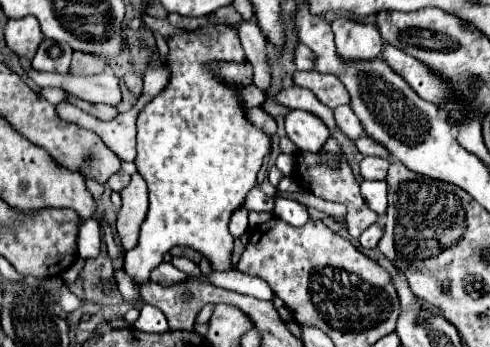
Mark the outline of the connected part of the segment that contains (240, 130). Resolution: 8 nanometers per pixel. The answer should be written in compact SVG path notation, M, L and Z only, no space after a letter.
M206 25L198 31L184 31L168 37L168 53L162 55L154 51L150 55L150 69L166 69L168 83L164 89L152 97L144 109L138 113L138 173L148 183L150 191L150 209L146 221L140 229L140 239L134 249L124 255L124 271L138 283L150 279L150 271L162 263L166 251L174 245L188 245L212 261L212 267L222 271L230 269L232 243L234 237L228 231L230 215L244 203L246 193L256 185L256 175L262 167L262 161L272 151L272 137L258 129L244 113L240 101L240 91L234 85L228 85L220 73L210 69L212 63L244 63L246 55L238 37L236 27L228 25Z

